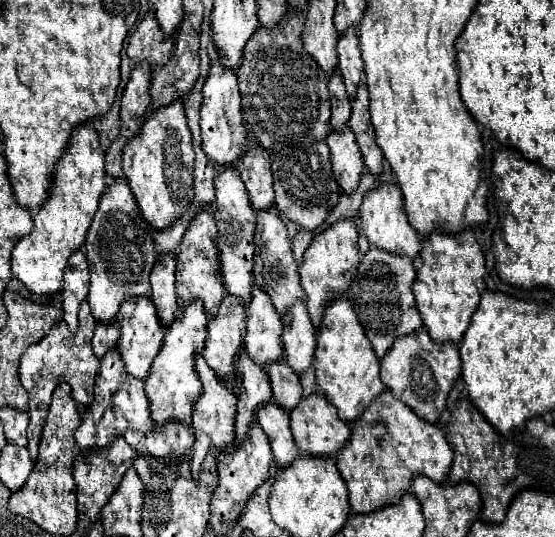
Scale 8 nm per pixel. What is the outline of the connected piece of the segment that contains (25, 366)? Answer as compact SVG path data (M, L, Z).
M87 301L81 303L78 313L78 329L75 333L69 331L67 323L61 321L59 325L55 325L49 335L43 337L43 341L29 345L27 351L21 357L19 363L19 379L23 389L29 393L29 453L31 459L37 459L37 447L39 447L39 439L43 433L43 425L49 413L49 405L51 405L51 395L57 389L59 383L69 383L73 387L73 399L81 405L91 405L93 401L93 389L95 389L95 379L99 375L99 359L93 355L91 349L91 337L93 337L93 329L95 329L95 321L89 313L89 305Z

